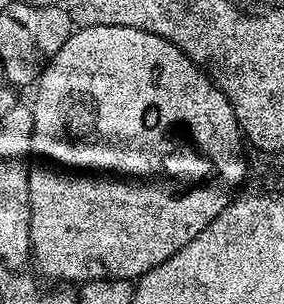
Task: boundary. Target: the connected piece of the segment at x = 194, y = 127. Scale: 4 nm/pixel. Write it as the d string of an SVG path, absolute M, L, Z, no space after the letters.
M84 26L76 29L69 36L69 40L65 40L65 44L61 44L61 52L57 52L57 56L53 56L51 63L44 68L33 93L35 93L35 102L33 101L35 119L33 120L31 154L34 157L39 157L43 161L43 166L37 167L36 170L34 167L27 175L29 180L29 204L31 205L31 253L33 262L39 265L40 272L47 278L60 278L63 282L75 282L74 284L90 282L92 278L130 278L138 280L142 274L157 268L157 264L169 260L169 256L173 256L178 250L185 248L185 244L189 244L189 240L196 238L202 230L209 228L209 224L213 224L213 220L217 220L217 216L221 216L221 212L225 212L225 208L231 203L231 199L240 193L242 186L239 185L242 184L243 177L249 174L245 139L237 124L237 116L233 112L230 100L207 77L206 72L199 69L197 63L189 60L189 56L185 56L185 52L181 52L181 48L177 48L172 42L157 36L153 32L145 32L141 28L121 28L120 26Z

